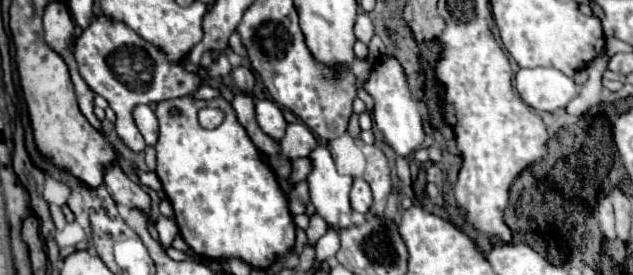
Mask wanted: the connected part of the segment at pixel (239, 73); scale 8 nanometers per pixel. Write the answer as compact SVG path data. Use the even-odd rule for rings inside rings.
M238 65L238 67L234 67L232 69L232 77L234 77L234 83L242 89L242 91L252 91L252 87L254 87L254 73L248 69L248 67L244 67L244 65Z

